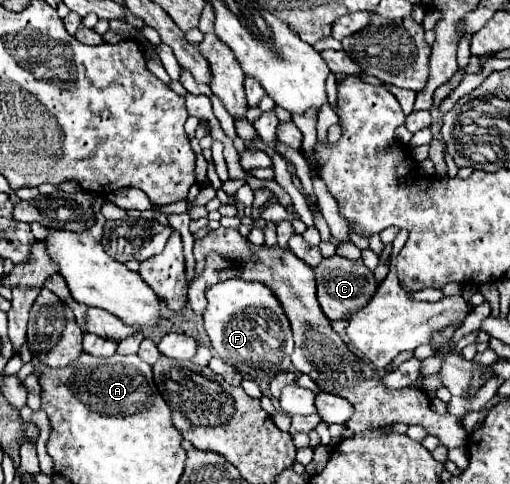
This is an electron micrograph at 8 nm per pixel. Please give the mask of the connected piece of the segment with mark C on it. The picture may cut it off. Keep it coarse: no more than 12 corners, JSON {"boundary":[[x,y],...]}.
{"boundary":[[335,254],[315,268],[329,320],[361,310],[379,288],[361,258]]}

